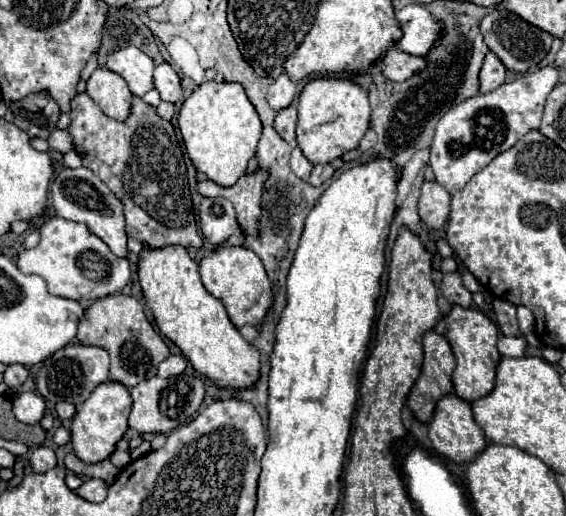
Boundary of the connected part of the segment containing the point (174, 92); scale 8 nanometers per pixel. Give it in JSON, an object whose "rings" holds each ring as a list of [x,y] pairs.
{"rings":[[[163,62],[155,68],[153,80],[155,80],[155,88],[161,94],[161,100],[175,104],[183,98],[183,88],[181,88],[181,82],[179,82],[179,76],[167,62]]]}

